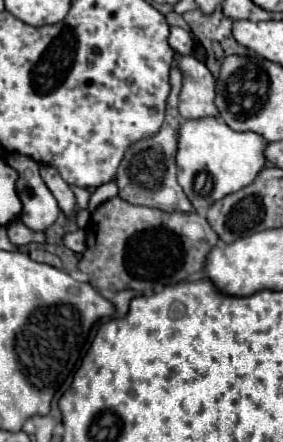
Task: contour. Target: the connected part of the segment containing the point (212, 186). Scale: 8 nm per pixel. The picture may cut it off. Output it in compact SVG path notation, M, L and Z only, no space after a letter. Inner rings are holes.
M216 117L182 119L178 127L178 183L196 211L204 213L214 201L250 185L264 167L266 141L258 133L232 131Z

